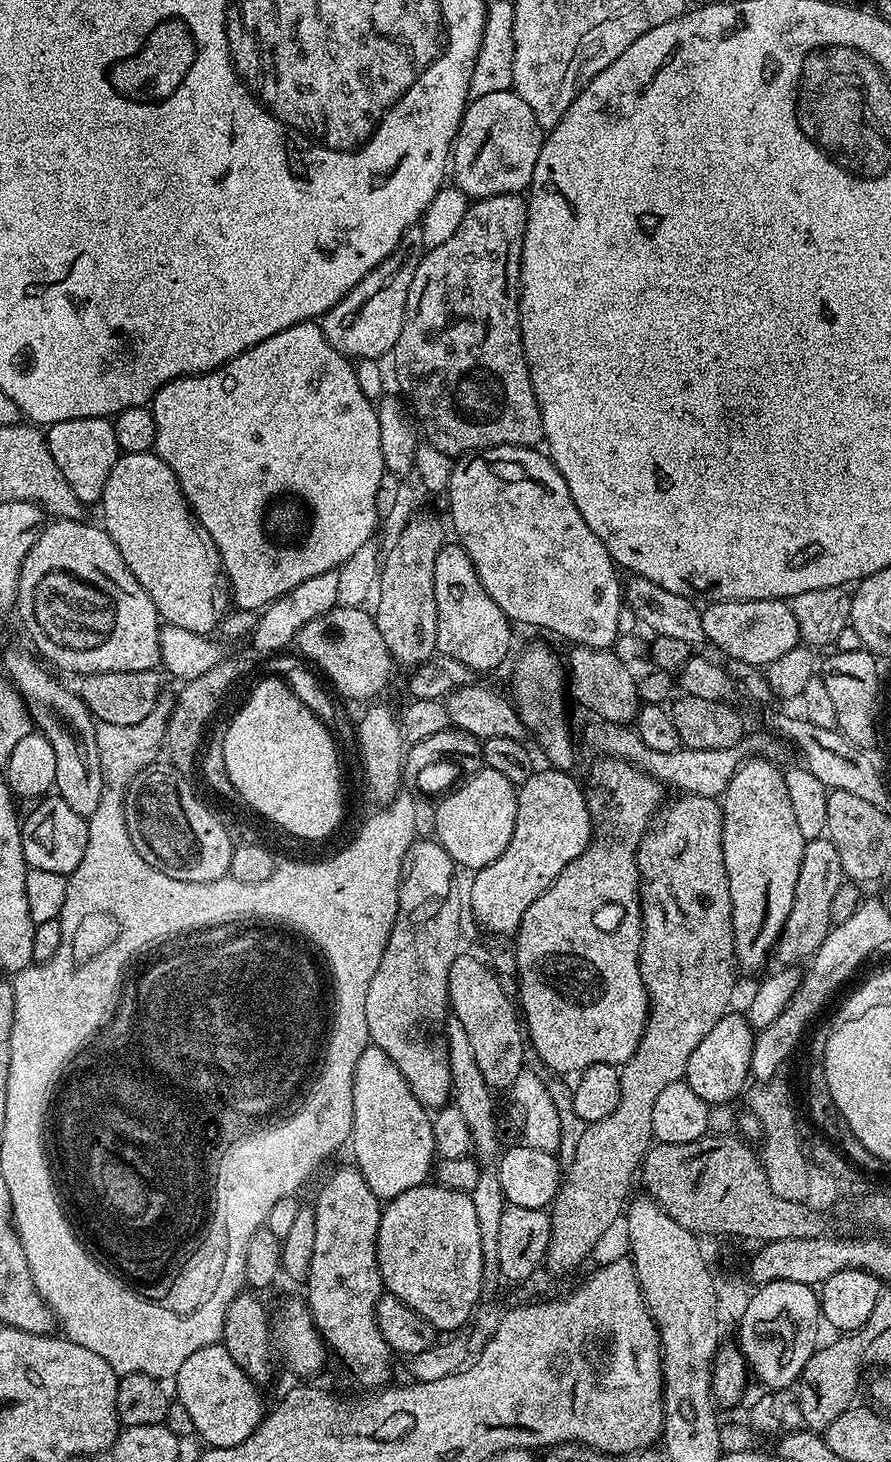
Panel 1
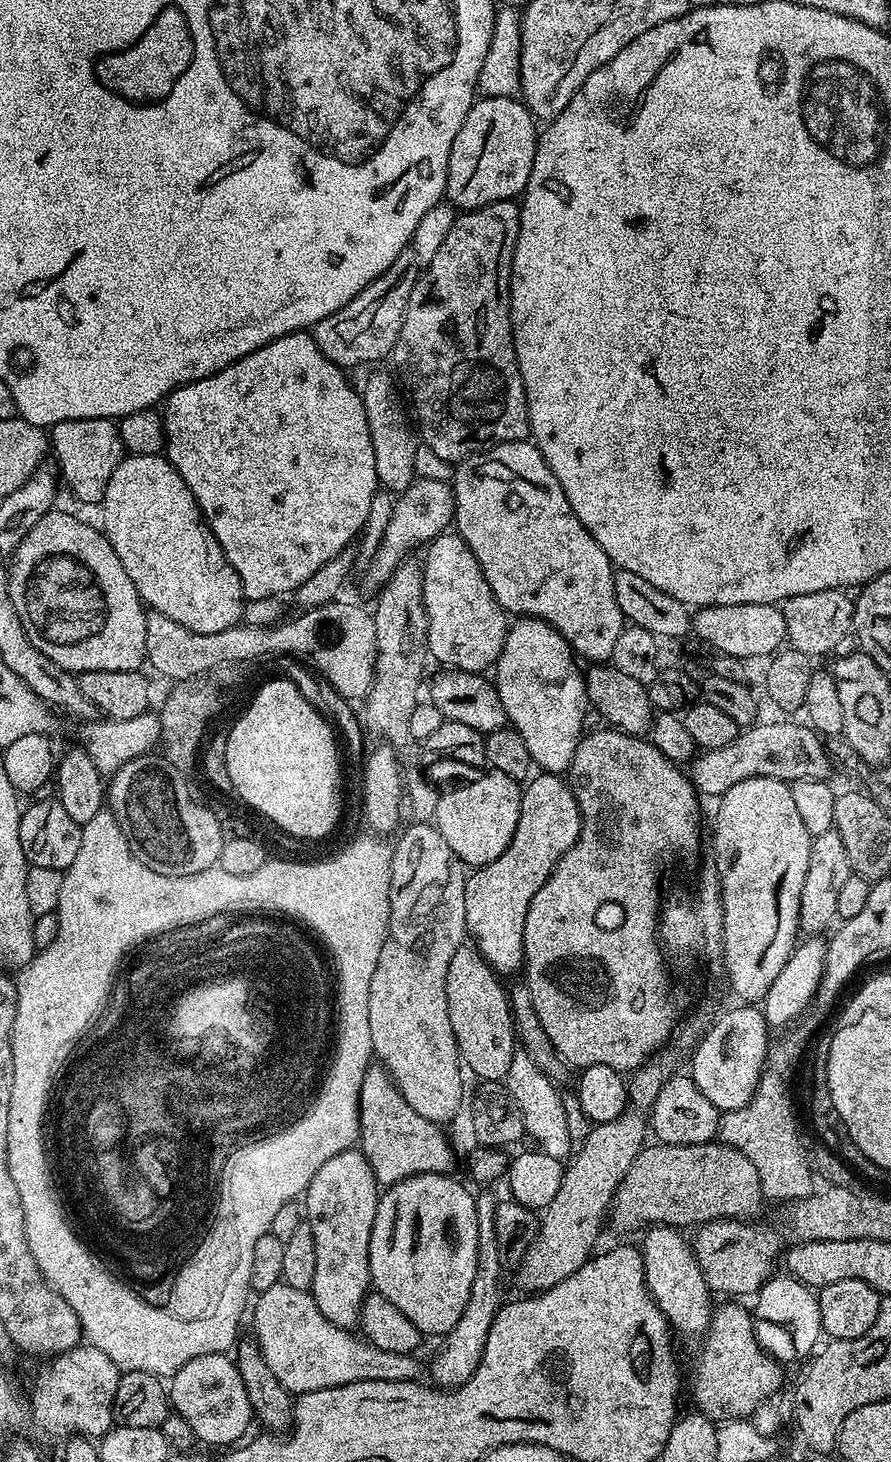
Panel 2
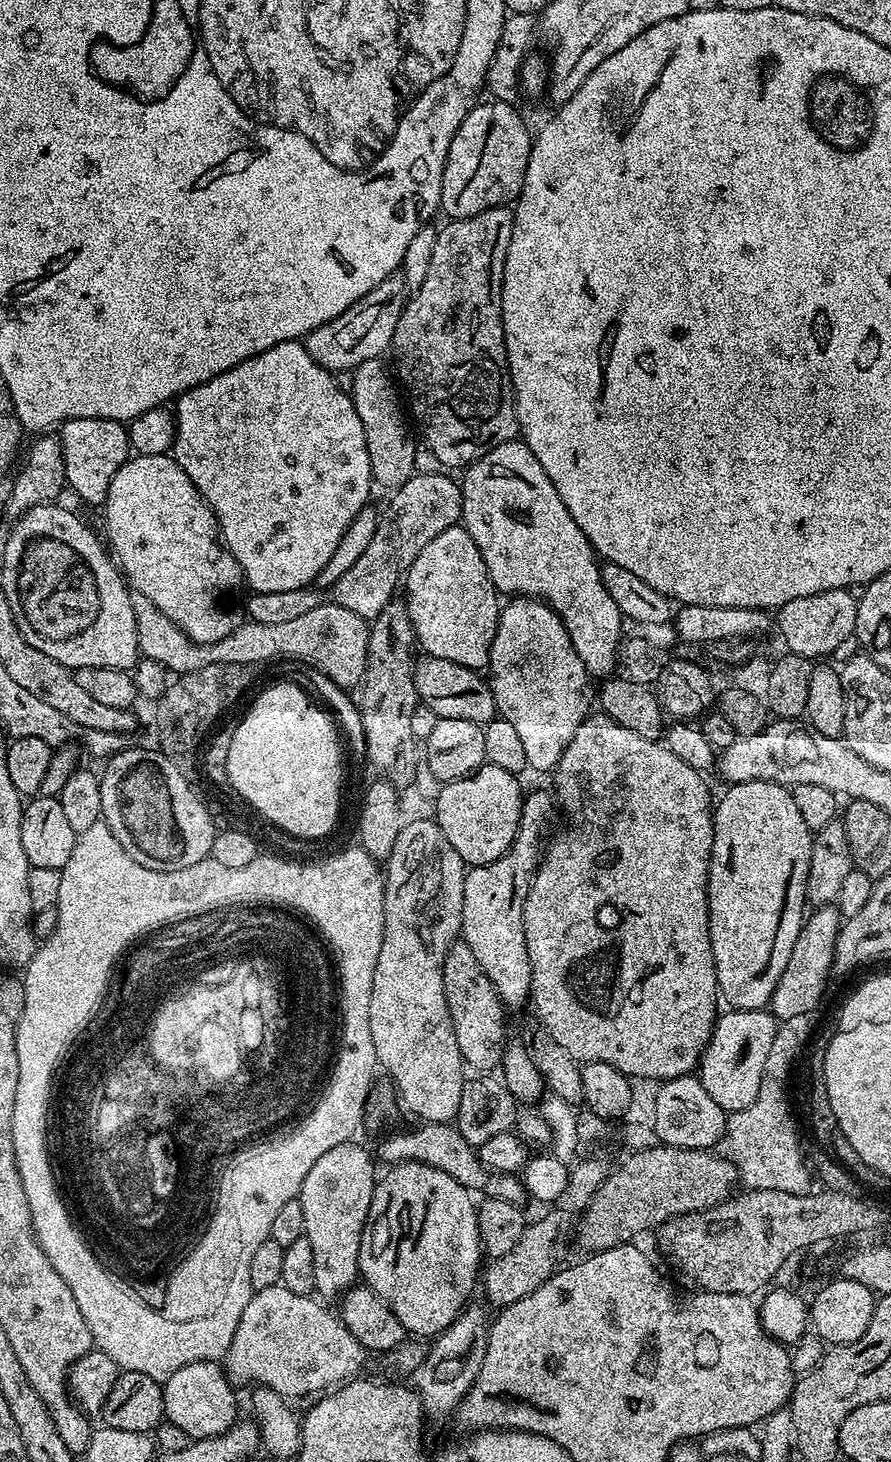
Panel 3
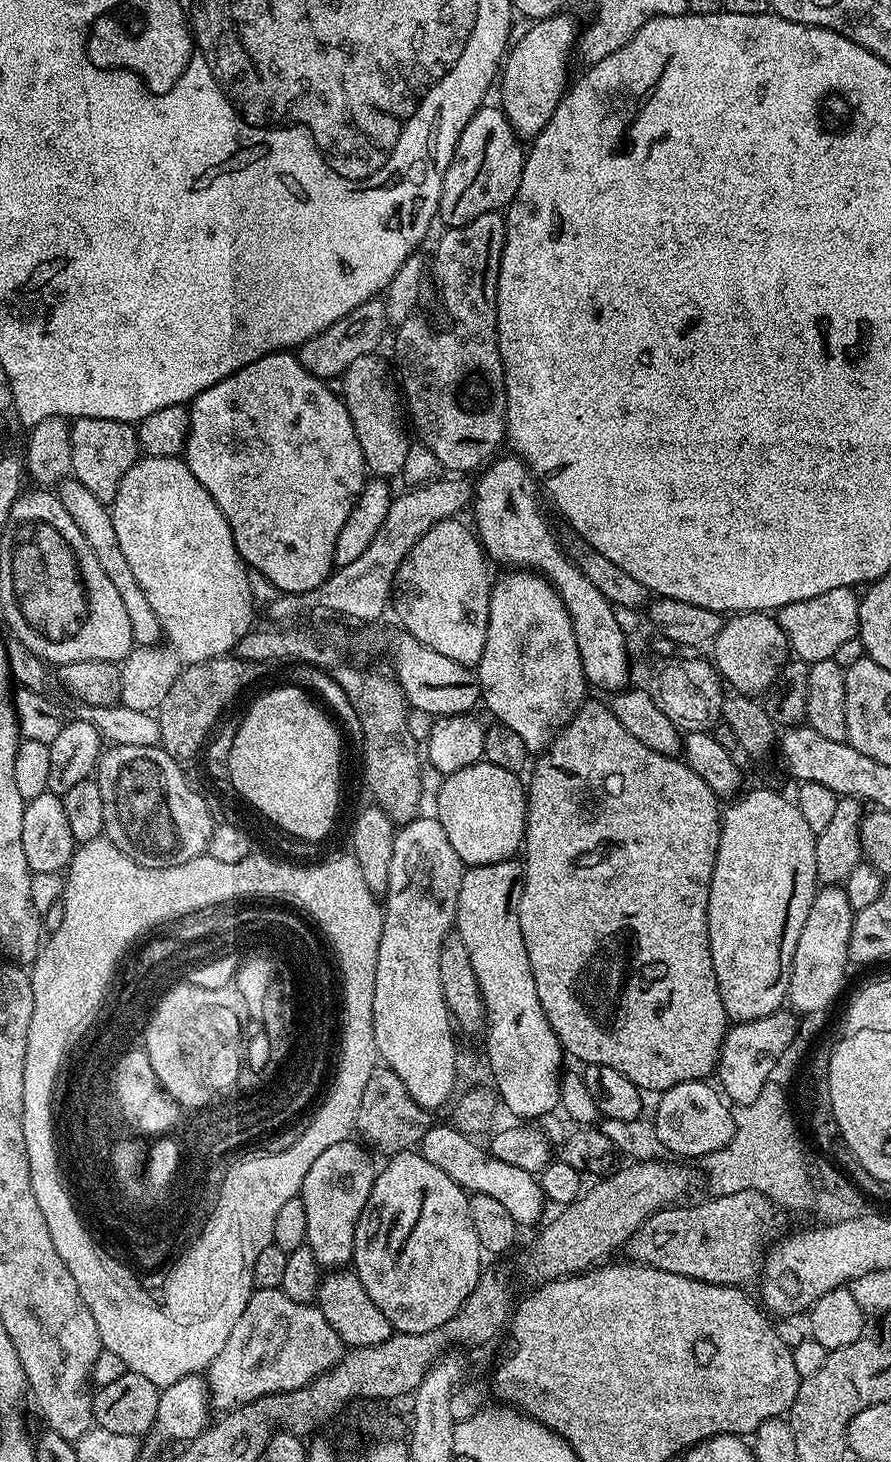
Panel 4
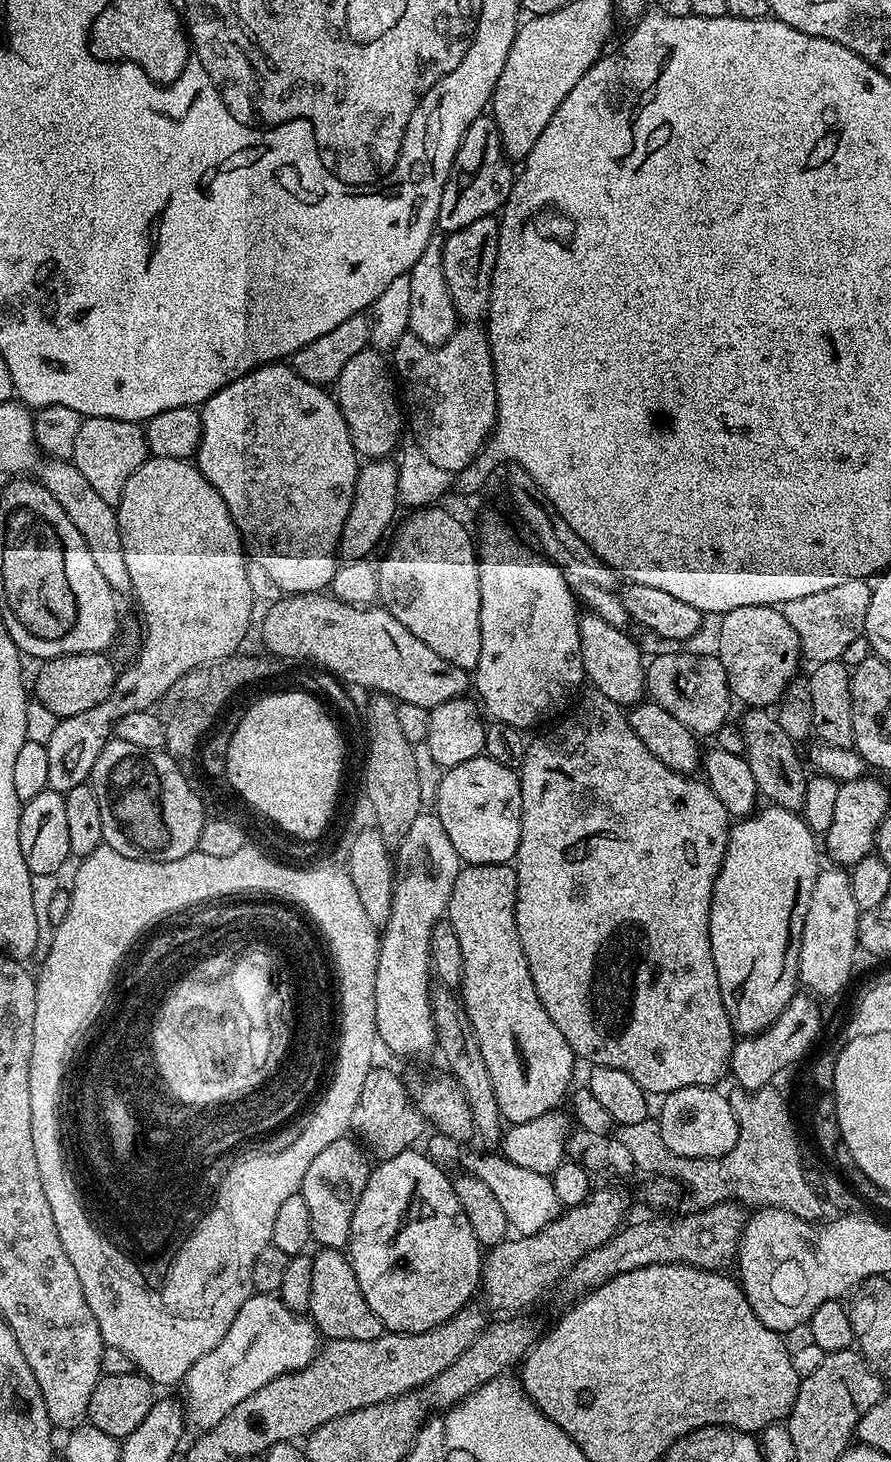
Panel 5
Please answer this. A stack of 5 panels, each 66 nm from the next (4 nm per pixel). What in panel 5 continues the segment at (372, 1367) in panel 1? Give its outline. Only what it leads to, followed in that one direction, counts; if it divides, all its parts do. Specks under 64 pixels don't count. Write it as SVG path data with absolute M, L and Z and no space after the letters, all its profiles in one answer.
M352 1138L330 1142L330 1146L321 1150L318 1158L310 1162L298 1195L306 1198L312 1238L320 1248L347 1249L350 1222L354 1218L358 1198L362 1198L362 1190L366 1190L366 1182L372 1169L368 1152Z

